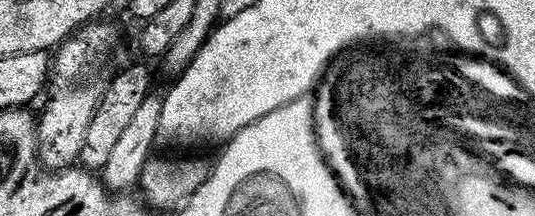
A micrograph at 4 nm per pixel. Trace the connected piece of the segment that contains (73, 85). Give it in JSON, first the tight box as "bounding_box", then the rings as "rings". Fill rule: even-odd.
{"bounding_box":[38,21,118,172],"rings":[[[91,21],[66,36],[52,55],[52,74],[48,80],[50,100],[38,119],[38,162],[47,172],[63,171],[79,162],[78,154],[84,147],[84,133],[92,115],[98,108],[103,88],[93,83],[94,67],[98,67],[114,51],[118,43],[118,31],[110,23]]]}

